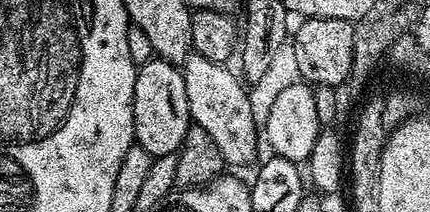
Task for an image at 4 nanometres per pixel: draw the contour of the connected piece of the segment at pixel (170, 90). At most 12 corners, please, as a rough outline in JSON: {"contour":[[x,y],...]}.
{"contour":[[155,57],[134,81],[135,146],[176,155],[193,123],[183,70]]}

